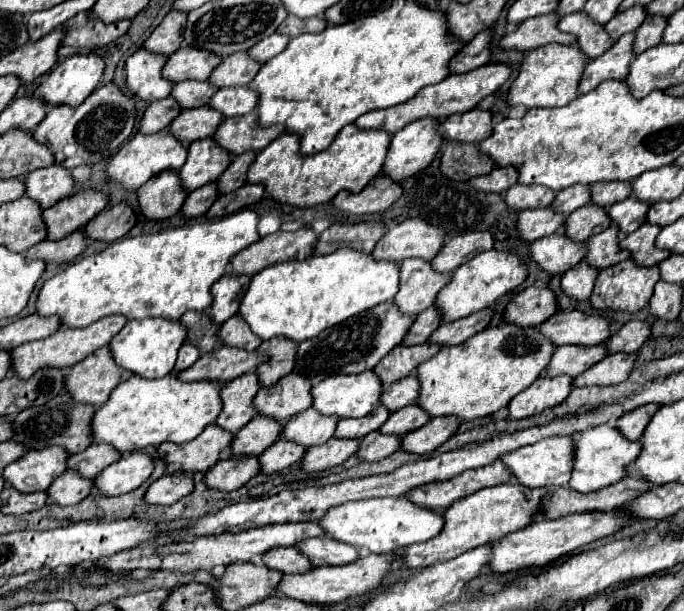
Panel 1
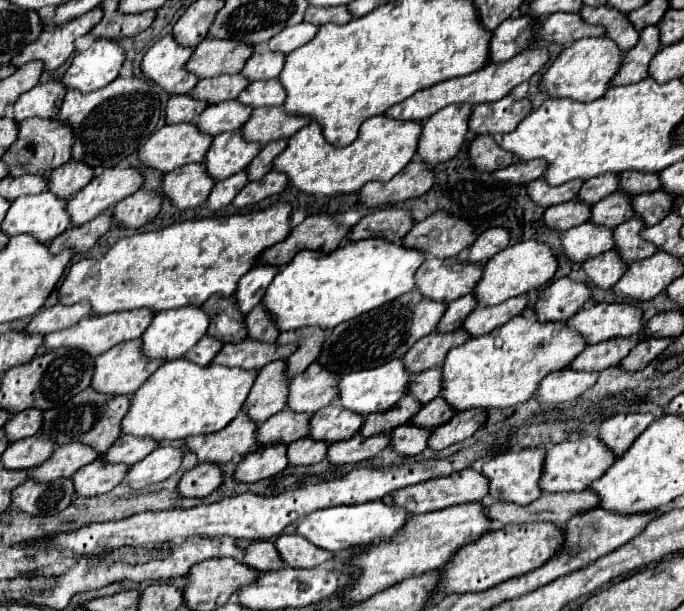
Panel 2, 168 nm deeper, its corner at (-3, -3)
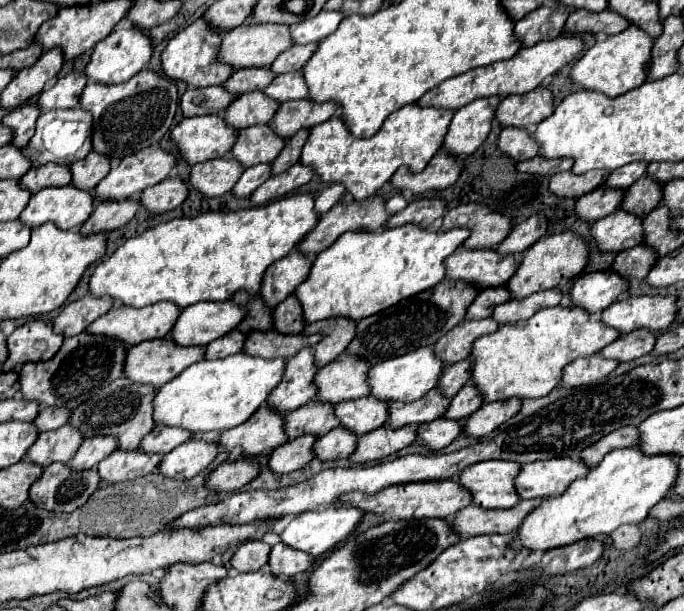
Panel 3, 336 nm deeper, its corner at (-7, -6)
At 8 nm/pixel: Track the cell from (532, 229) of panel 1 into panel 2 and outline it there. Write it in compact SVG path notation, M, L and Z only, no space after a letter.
M578 198L570 200L570 202L562 202L556 206L550 206L544 212L544 222L552 228L552 230L570 230L574 226L584 224L590 218L590 210L592 206L586 202L580 202Z

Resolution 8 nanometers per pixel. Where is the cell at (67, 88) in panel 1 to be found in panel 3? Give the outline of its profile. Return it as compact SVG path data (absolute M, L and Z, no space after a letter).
M116 29L94 47L84 73L94 83L102 83L102 85L124 83L148 65L150 55L152 55L150 39L140 29Z

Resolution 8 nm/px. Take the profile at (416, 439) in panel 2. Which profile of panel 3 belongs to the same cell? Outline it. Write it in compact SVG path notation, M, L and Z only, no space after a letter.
M444 417L440 419L434 419L430 423L420 423L416 427L416 435L418 435L418 441L432 449L432 451L440 451L444 449L446 445L450 445L458 435L462 433L462 423L458 421L448 421Z

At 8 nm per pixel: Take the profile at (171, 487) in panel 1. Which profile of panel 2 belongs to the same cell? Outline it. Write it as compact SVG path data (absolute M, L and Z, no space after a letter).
M198 464L188 470L178 484L178 494L186 498L204 498L222 486L222 470L216 464Z

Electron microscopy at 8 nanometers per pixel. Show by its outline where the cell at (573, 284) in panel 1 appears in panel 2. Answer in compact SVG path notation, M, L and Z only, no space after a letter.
M610 250L610 252L604 252L604 254L584 262L582 270L586 272L588 280L594 286L612 288L620 280L620 274L624 274L624 270L628 270L628 264L620 262L620 254Z

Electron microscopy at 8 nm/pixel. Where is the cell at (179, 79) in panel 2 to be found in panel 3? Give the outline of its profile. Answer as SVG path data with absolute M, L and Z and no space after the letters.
M198 19L168 41L166 49L162 51L162 69L170 79L184 81L186 85L192 85L192 87L220 85L232 75L232 67L218 63L216 59L218 45L220 45L220 35L210 31L204 19Z

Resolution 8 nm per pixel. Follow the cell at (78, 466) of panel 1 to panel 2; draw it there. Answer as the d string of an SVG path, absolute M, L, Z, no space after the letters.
M124 434L102 458L108 460L110 464L122 462L132 466L134 462L144 460L156 448L158 448L158 442L152 442L152 438L128 438L128 434Z

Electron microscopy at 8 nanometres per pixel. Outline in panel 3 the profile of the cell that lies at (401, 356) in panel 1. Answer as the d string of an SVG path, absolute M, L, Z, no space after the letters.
M480 319L480 321L462 321L460 325L456 325L452 331L448 331L446 335L442 335L436 343L434 343L434 355L442 361L442 363L456 363L468 357L468 349L472 349L472 343L476 339L480 339L482 335L488 335L492 331L496 331L496 321L488 319Z

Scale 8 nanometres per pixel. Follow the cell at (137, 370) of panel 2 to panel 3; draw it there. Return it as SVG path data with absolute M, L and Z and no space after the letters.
M160 337L152 341L142 341L126 351L126 361L124 361L124 377L132 383L144 383L144 385L154 385L160 387L168 383L172 377L182 373L188 365L200 361L204 357L202 347L180 347L172 341L172 337Z

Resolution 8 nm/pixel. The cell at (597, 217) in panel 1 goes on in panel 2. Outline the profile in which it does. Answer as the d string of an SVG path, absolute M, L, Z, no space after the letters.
M614 192L592 206L590 222L596 222L596 224L608 226L608 228L616 228L622 222L630 220L632 216L634 216L632 198L628 198L628 194Z

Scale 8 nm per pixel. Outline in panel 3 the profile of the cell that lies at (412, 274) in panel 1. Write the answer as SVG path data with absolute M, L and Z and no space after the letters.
M460 247L460 251L454 251L450 257L446 257L444 267L446 279L464 279L480 291L486 287L502 287L504 281L512 277L518 263L520 255L500 257L500 253L496 253L494 249L478 249L472 253L472 249Z

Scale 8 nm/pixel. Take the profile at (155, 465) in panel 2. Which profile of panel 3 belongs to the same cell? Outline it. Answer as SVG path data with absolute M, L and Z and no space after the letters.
M186 441L184 445L178 445L170 453L166 453L156 471L170 479L192 479L212 463L216 453L218 447L214 443Z

